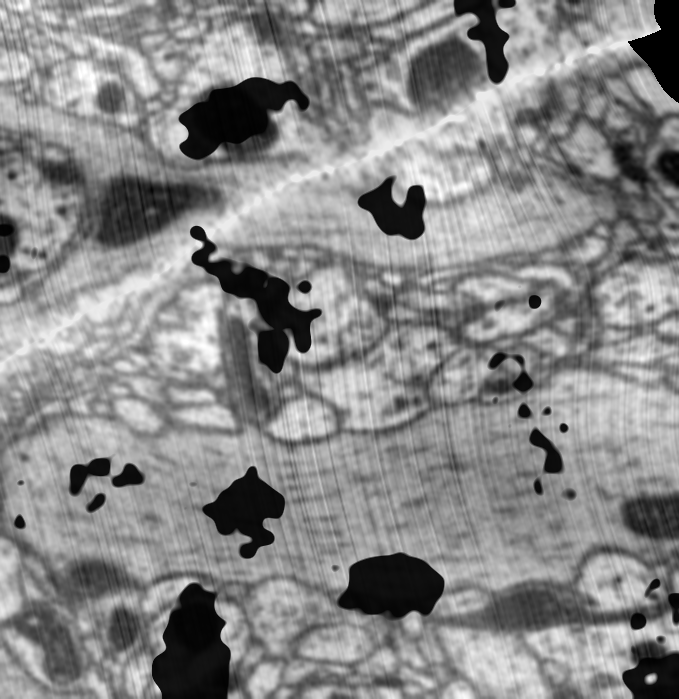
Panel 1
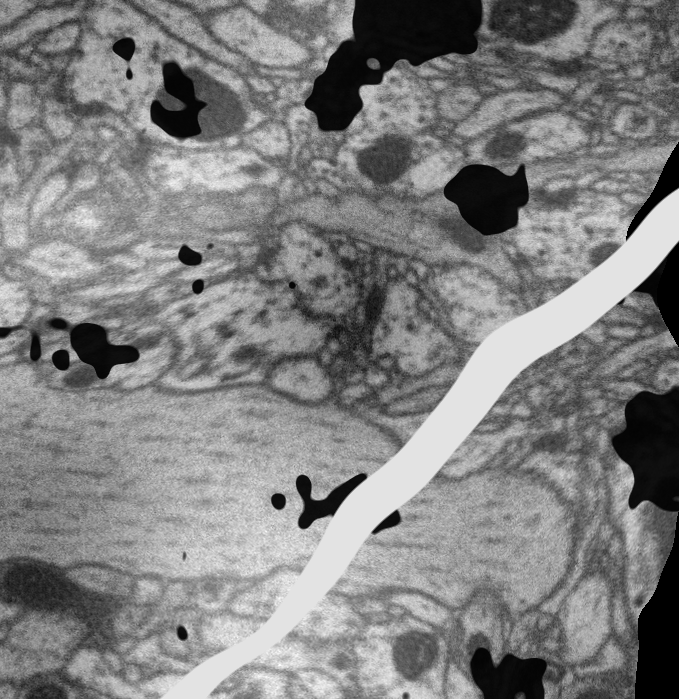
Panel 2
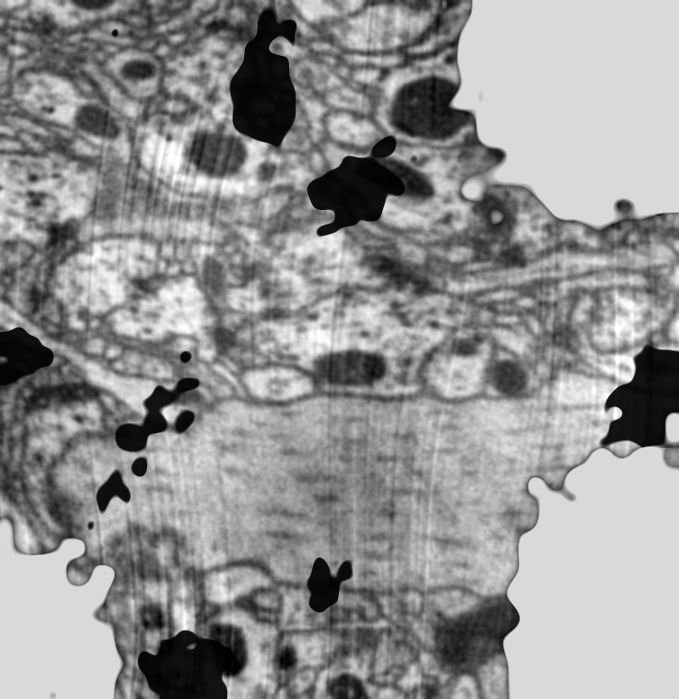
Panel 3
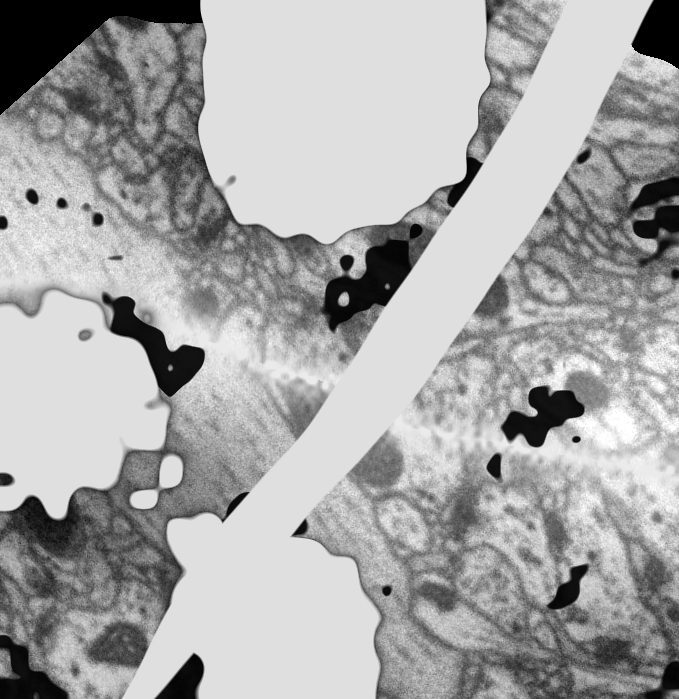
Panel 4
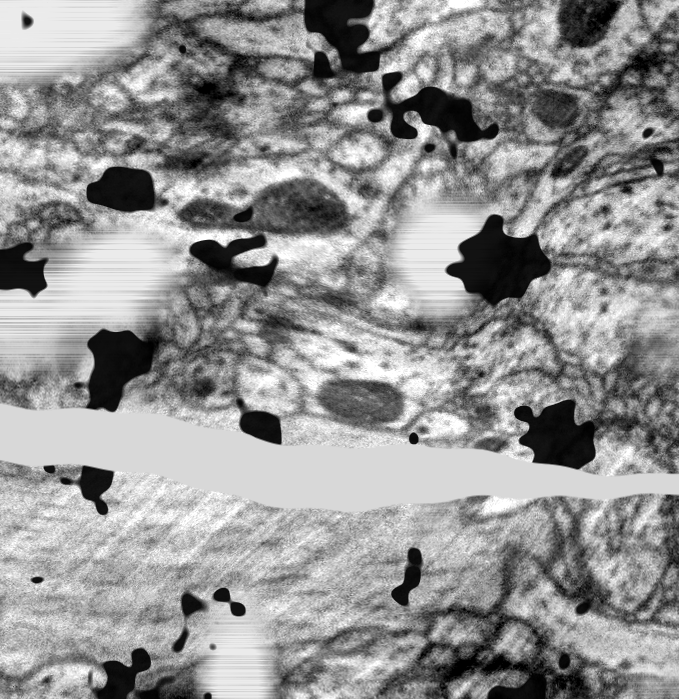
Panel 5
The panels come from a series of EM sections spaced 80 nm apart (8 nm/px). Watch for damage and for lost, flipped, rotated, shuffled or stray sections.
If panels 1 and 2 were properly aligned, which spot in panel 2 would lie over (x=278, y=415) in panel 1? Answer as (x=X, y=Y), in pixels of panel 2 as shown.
(x=318, y=372)

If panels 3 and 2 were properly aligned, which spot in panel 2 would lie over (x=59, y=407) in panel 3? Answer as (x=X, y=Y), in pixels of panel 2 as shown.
(x=560, y=456)

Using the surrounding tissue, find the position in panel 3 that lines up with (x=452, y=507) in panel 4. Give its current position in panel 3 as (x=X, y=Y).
(x=243, y=344)

